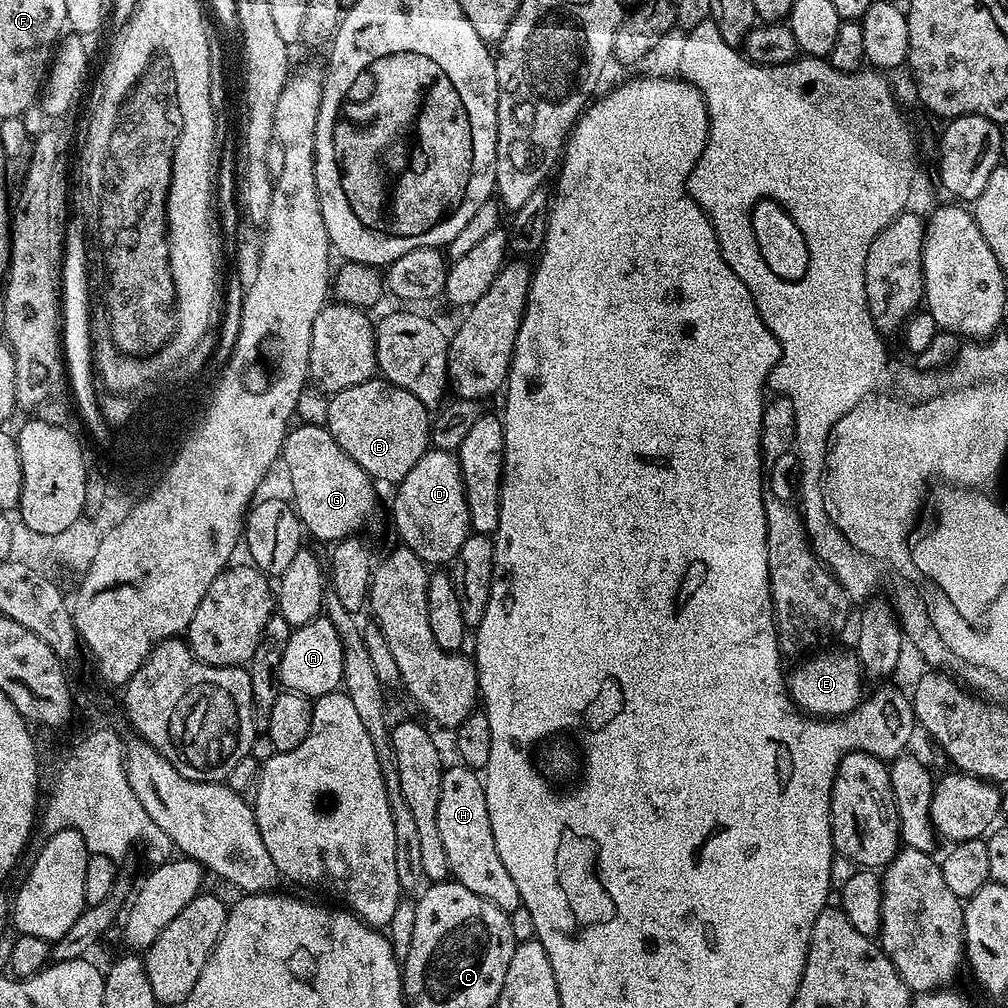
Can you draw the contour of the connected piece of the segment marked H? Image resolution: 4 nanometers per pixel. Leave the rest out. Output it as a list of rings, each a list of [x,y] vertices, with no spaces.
[[[456,762],[454,766],[445,767],[442,774],[442,790],[438,794],[438,834],[442,837],[442,847],[446,849],[446,862],[451,879],[466,886],[466,890],[474,890],[478,898],[498,906],[509,913],[522,907],[518,886],[514,886],[514,878],[502,866],[502,858],[498,858],[498,846],[494,846],[494,830],[490,830],[490,810],[486,810],[486,790],[479,771],[467,768],[465,764]]]

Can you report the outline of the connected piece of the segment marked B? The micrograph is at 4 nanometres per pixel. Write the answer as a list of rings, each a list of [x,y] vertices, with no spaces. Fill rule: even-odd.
[[[371,378],[335,393],[328,401],[326,427],[334,442],[362,466],[373,481],[385,480],[389,486],[400,483],[414,462],[430,448],[430,410],[410,390],[394,386],[383,378]]]

